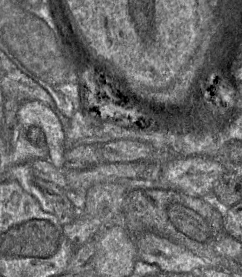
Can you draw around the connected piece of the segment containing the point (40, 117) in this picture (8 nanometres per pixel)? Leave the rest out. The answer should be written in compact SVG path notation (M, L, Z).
M40 101L23 103L17 111L17 120L21 127L27 129L37 126L45 135L49 148L48 160L58 169L64 167L64 140L65 134L62 124L56 114Z

